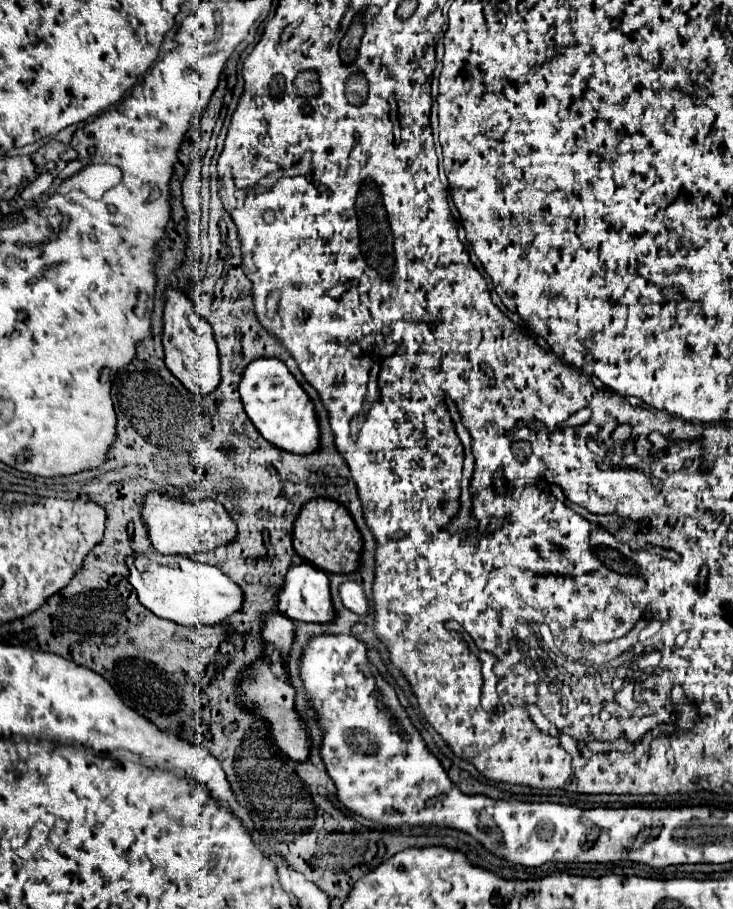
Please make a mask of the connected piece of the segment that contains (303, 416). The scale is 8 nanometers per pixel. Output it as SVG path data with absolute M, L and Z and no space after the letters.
M253 360L243 372L239 394L247 416L273 446L295 454L311 454L319 450L319 422L315 408L281 360Z

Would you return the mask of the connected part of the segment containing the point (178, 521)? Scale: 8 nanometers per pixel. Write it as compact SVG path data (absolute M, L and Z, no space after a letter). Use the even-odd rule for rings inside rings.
M151 492L145 498L143 506L143 520L149 528L149 536L153 542L153 548L161 554L205 554L213 552L219 546L231 544L237 536L237 526L223 508L223 504L215 500L203 500L197 504L191 502L177 502L175 498L167 498L159 492Z

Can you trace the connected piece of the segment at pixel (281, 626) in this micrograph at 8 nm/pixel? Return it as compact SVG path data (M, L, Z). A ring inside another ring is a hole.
M269 614L265 616L263 640L269 640L273 646L281 648L281 652L289 652L295 640L295 624L285 614Z

